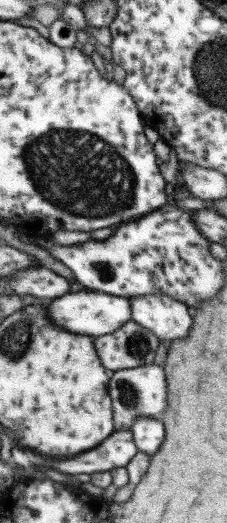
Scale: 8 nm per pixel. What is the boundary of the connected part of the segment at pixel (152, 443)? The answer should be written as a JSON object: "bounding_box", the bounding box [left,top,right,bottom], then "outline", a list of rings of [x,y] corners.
{"bounding_box":[129,417,164,456],"outline":[[[137,417],[129,427],[138,451],[151,456],[164,439],[163,423],[151,417]]]}

